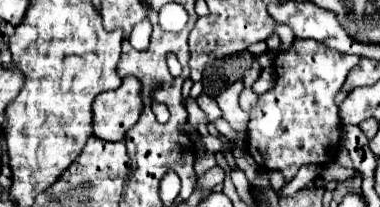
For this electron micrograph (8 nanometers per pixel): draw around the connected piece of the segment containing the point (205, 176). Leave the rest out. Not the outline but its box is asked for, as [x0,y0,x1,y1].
[196,165,226,191]

